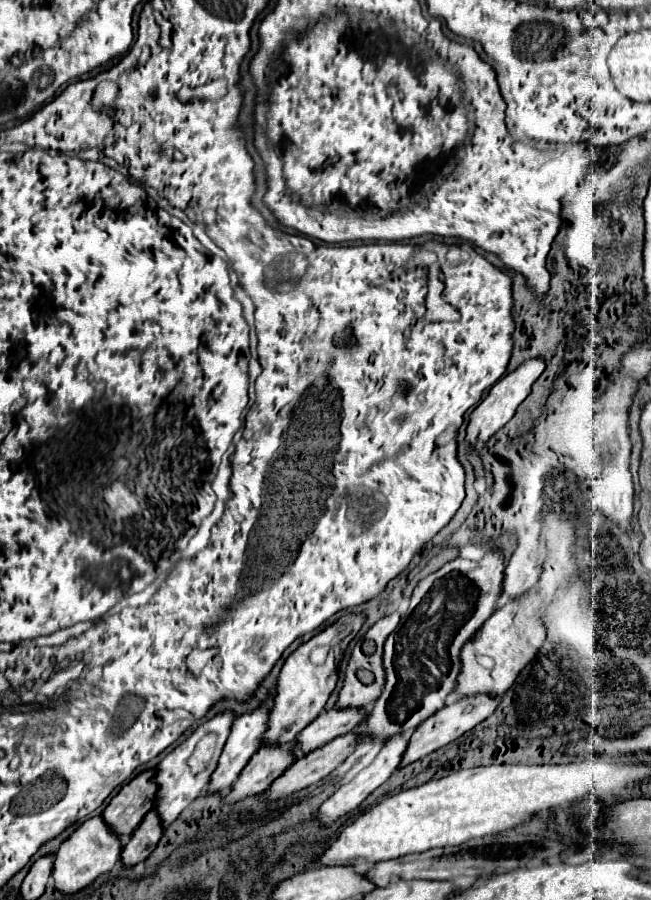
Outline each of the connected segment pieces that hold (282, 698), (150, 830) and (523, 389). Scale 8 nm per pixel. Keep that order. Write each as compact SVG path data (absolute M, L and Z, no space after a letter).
M341 615L333 625L325 627L323 631L319 631L315 637L311 637L307 643L301 643L285 661L277 687L279 687L279 695L275 695L275 709L271 711L271 723L267 729L267 735L263 737L263 741L267 739L279 739L279 743L287 743L287 739L295 739L311 721L317 719L317 715L323 711L329 695L333 693L337 681L339 681L339 663L343 659L343 653L347 649L347 645L351 643L351 639L357 635L357 631L361 629L365 621L365 615Z
M149 811L143 821L139 823L139 827L133 831L129 843L123 847L121 853L121 863L123 865L137 865L139 861L145 861L149 857L149 853L157 847L157 841L163 835L163 827L161 827L161 817L157 811Z
M533 357L533 359L527 359L523 361L515 371L507 373L505 377L501 377L489 391L487 399L483 399L475 411L471 413L471 421L469 421L469 427L467 427L467 441L471 445L475 445L479 451L481 447L515 415L517 407L527 399L527 395L531 393L531 387L533 383L539 379L539 375L545 371L545 359L543 357Z

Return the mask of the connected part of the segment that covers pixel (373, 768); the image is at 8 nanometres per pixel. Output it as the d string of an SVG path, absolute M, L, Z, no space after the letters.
M399 733L399 735L389 737L387 743L385 743L385 747L383 747L383 749L379 751L379 755L373 759L373 763L367 765L363 771L359 771L359 775L357 775L353 781L349 781L349 783L343 785L339 791L335 791L335 793L319 807L319 821L321 821L321 825L323 825L323 827L329 827L335 819L339 819L341 815L345 815L345 813L353 811L355 807L359 807L361 801L363 801L369 793L373 793L381 783L385 783L385 781L397 771L401 759L403 759L403 751L407 749L407 745L409 745L409 733Z

